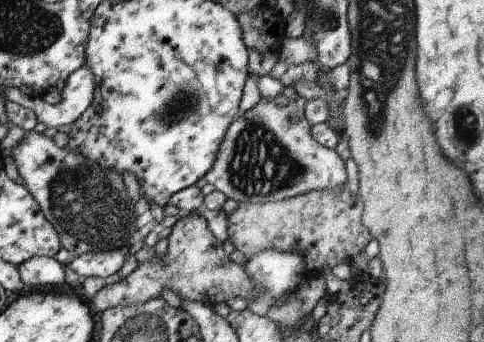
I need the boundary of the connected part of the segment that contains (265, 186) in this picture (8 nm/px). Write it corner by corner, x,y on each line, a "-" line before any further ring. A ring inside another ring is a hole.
284,87
279,95
273,97
273,99
265,99
261,98
256,106
253,106
249,111
243,113
243,115
238,115
233,118
233,121
229,124
229,127
225,130
223,139
221,143
218,145
218,150
216,153
216,158
214,159
213,165
211,169
204,175
204,179
206,183
209,185
213,185
215,190
220,191
226,198
233,199
233,201
237,201
238,203
252,203
252,204
262,204
263,202
276,202
279,200
284,200
299,194
304,194
309,191
317,191
317,190
331,190
338,193
340,188
345,183
345,170
343,167
344,158
340,157
336,154
334,149
329,149
319,145
310,134
310,123
304,118
304,99
297,95
297,92
291,87
-
289,113
297,114
299,117
298,121
295,123
291,123
291,119
289,118

